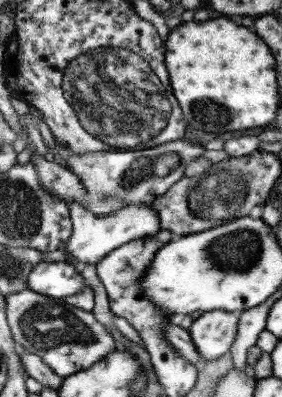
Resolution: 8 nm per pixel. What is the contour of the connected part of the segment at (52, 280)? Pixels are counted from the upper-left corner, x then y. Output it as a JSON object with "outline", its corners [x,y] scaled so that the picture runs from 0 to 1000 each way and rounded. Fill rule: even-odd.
{"outline":[[[234,660],[135,662],[121,678],[113,678],[113,688],[99,693],[96,718],[113,733],[188,751],[234,751],[245,743],[270,743],[270,738],[284,738],[284,733],[294,733],[291,728],[305,720],[323,725],[323,720],[305,713],[287,688]]]}

